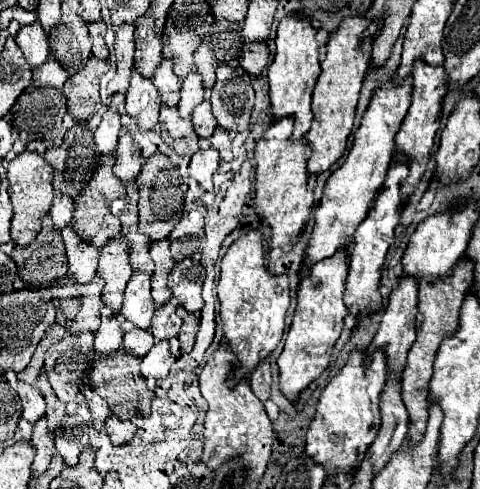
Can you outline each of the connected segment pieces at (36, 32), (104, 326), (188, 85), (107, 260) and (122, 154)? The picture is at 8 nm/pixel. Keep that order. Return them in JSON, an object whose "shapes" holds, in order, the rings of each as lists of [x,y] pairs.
{"shapes":[[[[40,22],[22,26],[16,34],[16,44],[22,48],[24,58],[32,68],[40,66],[48,58],[48,36],[40,28]]],[[[106,312],[102,318],[100,328],[96,330],[96,340],[94,340],[94,348],[100,354],[110,354],[116,352],[122,344],[122,332],[120,332],[120,322],[116,318],[116,312]]],[[[192,70],[188,76],[182,78],[182,98],[178,102],[178,112],[180,116],[188,118],[192,110],[204,100],[204,86],[202,86],[202,76],[198,70]]],[[[122,234],[108,240],[108,244],[100,250],[98,276],[106,280],[108,290],[122,290],[112,286],[126,286],[126,282],[130,280],[132,266],[128,264],[128,240],[124,240]]],[[[122,132],[118,146],[116,146],[116,164],[114,164],[114,174],[120,180],[130,180],[136,178],[142,168],[142,154],[140,146],[134,142],[130,132]]]]}

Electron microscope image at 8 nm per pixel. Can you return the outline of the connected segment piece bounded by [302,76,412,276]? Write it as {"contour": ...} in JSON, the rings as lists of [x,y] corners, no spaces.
{"contour":[[[408,76],[402,86],[396,86],[394,80],[386,82],[376,90],[360,128],[356,130],[352,150],[336,172],[328,178],[320,204],[314,212],[314,230],[308,238],[308,246],[304,250],[302,258],[302,276],[310,270],[312,264],[334,256],[338,250],[348,250],[352,246],[354,230],[358,228],[360,220],[368,214],[368,208],[372,208],[372,200],[376,198],[376,192],[384,184],[384,176],[390,168],[392,156],[394,156],[394,136],[408,112],[410,106],[410,94],[412,94],[412,76]]]}

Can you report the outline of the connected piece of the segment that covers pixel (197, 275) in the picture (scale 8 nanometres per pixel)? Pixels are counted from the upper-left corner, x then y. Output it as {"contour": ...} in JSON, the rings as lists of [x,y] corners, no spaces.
{"contour":[[[192,258],[176,262],[168,278],[168,286],[176,302],[184,306],[188,312],[200,312],[204,306],[202,282],[204,282],[204,266]]]}

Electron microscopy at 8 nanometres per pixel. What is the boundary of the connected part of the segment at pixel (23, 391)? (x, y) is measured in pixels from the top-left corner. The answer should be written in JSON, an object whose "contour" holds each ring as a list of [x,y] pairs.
{"contour":[[[18,382],[18,396],[22,400],[22,408],[24,408],[24,418],[30,422],[30,424],[36,424],[42,416],[44,416],[44,408],[46,408],[46,402],[42,398],[42,394],[38,392],[36,386],[28,386],[24,382]]]}

